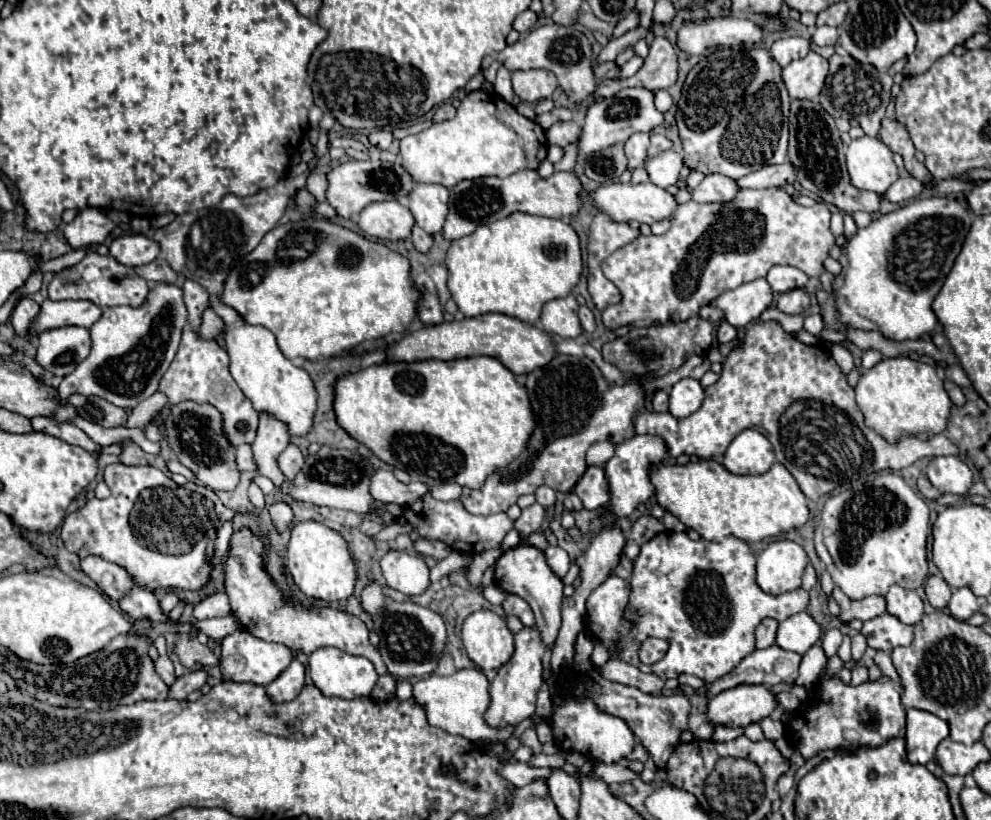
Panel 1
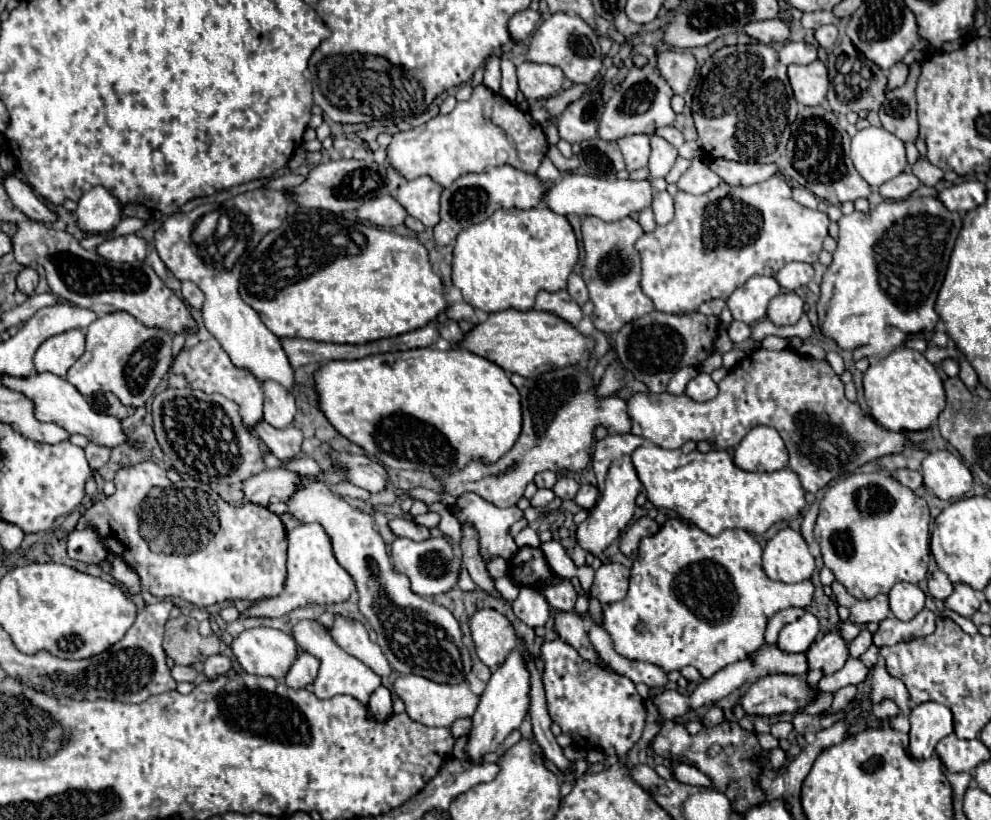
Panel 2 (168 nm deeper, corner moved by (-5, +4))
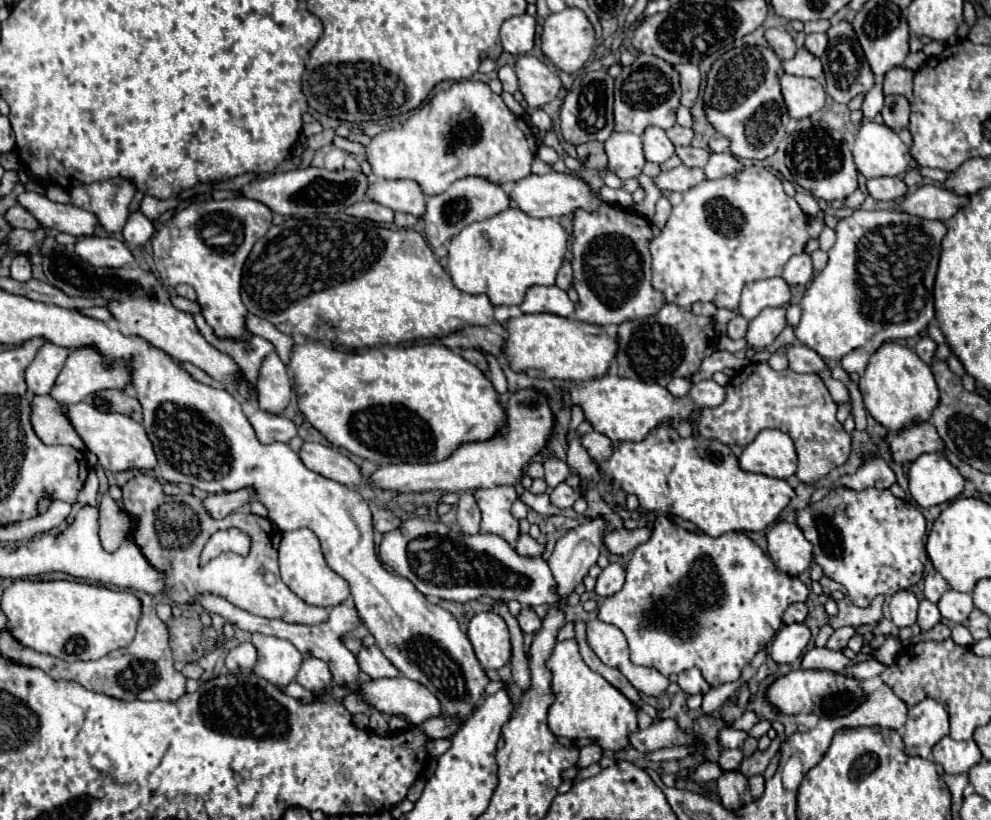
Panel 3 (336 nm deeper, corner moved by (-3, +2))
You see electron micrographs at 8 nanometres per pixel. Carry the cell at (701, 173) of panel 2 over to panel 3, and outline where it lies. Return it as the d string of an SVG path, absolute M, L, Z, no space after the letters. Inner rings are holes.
M685 164L673 168L671 172L661 172L655 176L655 184L661 190L671 190L671 192L685 192L705 180L703 168L689 168Z

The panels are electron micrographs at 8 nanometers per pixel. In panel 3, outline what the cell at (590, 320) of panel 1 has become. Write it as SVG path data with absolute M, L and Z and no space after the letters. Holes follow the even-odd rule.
M565 260L559 274L557 274L557 286L561 290L569 290L573 286L573 270L571 270L571 264Z

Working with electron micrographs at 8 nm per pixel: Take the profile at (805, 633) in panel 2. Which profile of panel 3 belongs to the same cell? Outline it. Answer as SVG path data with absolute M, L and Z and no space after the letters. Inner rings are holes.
M807 624L783 626L771 642L771 658L777 664L791 664L803 654L809 640L811 640L811 630Z

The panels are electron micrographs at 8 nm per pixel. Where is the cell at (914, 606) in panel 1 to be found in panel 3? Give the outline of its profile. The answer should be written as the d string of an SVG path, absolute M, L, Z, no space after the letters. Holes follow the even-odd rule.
M911 590L895 592L889 600L889 612L891 612L891 620L895 622L895 626L899 628L913 626L917 620L917 606L919 606L919 600L915 598Z

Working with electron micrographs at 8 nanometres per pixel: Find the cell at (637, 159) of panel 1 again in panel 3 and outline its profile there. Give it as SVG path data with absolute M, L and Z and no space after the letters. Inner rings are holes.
M613 132L605 142L609 170L619 178L637 178L645 166L641 138L631 132Z

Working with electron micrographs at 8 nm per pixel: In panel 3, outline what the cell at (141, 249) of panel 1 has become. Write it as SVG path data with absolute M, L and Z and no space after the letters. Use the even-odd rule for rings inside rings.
M87 236L75 244L75 252L89 264L101 266L101 268L121 268L135 260L127 244L117 238Z

